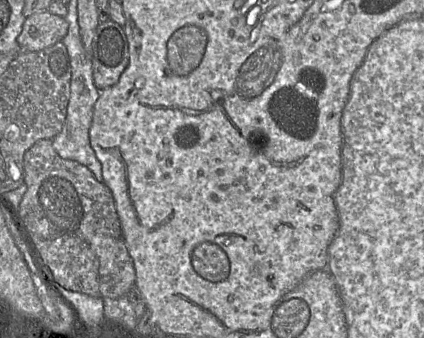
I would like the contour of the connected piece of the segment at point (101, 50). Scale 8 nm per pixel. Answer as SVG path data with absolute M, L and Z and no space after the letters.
M108 20L100 22L93 40L93 81L101 92L118 83L129 63L129 45L124 27Z

